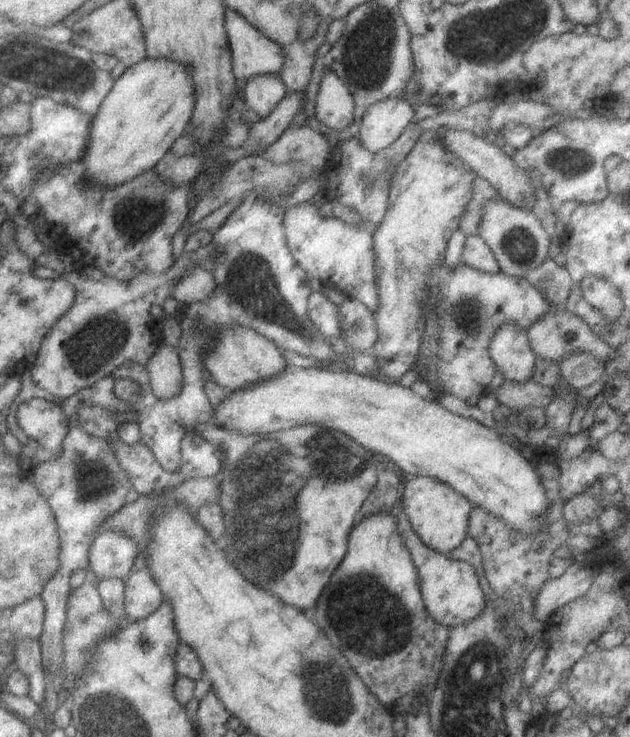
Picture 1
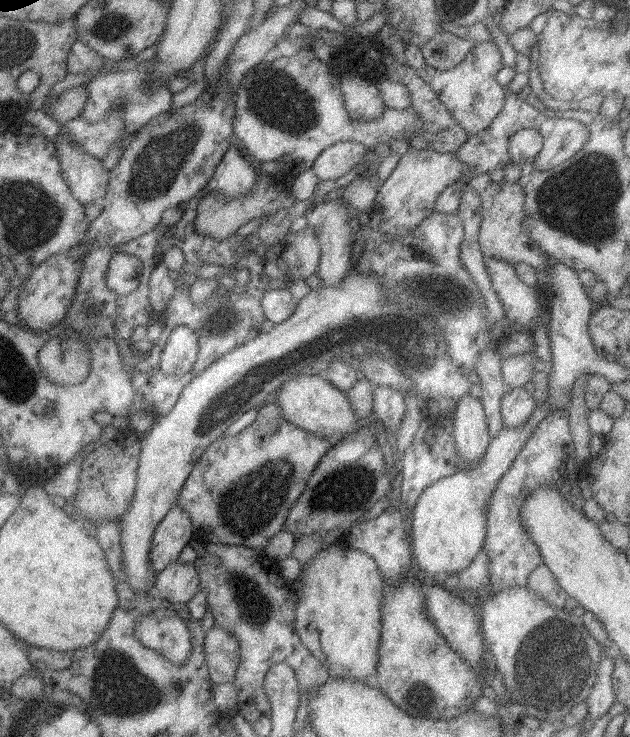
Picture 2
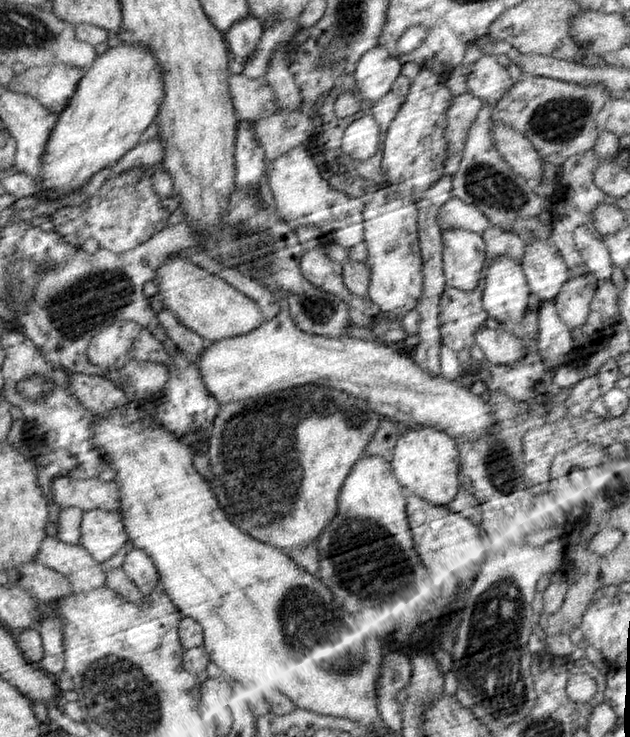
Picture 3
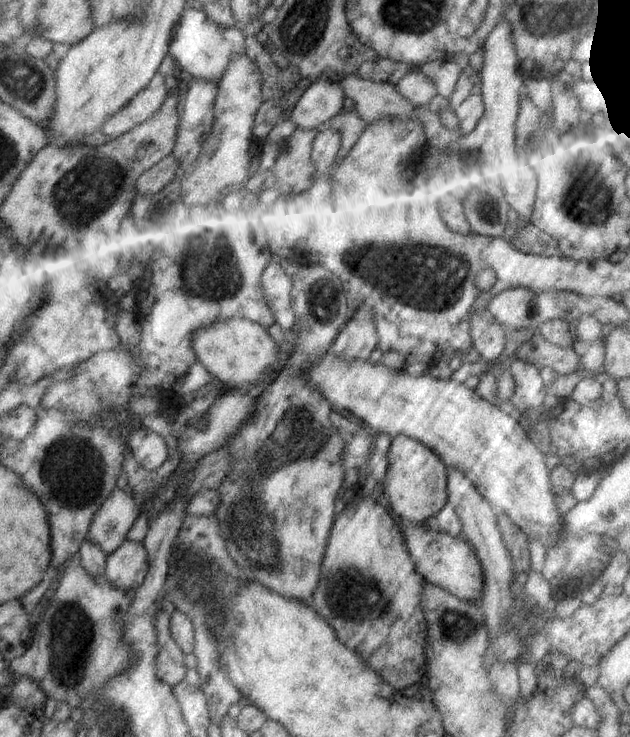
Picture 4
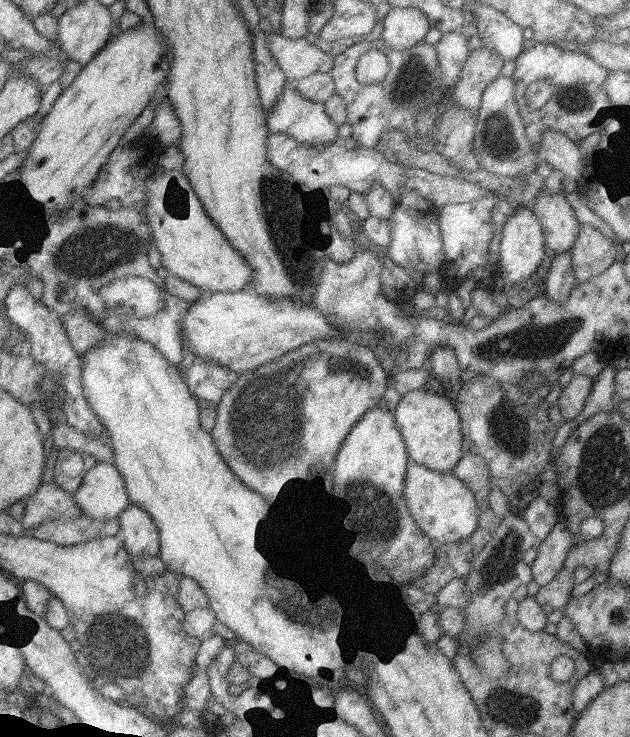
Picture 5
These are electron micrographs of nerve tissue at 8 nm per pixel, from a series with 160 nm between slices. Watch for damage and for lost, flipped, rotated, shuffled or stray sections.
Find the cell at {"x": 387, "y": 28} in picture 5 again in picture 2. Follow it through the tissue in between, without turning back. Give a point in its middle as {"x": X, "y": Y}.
{"x": 342, "y": 158}

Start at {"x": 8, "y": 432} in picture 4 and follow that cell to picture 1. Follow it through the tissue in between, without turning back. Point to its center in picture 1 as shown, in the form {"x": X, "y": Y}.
{"x": 44, "y": 423}

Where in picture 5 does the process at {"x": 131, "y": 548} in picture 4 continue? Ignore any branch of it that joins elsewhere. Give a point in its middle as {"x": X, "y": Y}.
{"x": 139, "y": 534}

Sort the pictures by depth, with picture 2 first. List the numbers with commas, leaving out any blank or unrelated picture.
2, 4, 1, 3, 5

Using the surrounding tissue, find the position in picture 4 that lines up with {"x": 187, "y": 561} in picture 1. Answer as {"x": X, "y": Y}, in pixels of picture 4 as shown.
{"x": 170, "y": 540}

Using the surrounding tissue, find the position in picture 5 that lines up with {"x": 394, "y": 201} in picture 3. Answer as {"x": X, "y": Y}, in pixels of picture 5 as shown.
{"x": 412, "y": 169}

